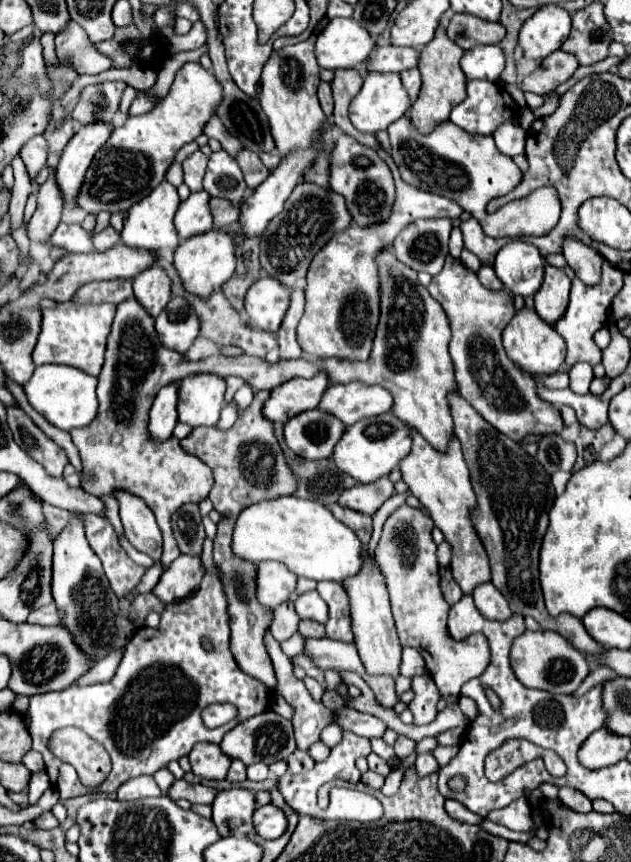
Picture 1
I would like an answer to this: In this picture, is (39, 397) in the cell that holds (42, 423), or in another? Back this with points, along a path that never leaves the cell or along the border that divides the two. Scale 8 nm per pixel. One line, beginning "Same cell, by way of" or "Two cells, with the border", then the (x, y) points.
Two cells, with the border (23, 385), (26, 396), (34, 410), (42, 414), (56, 428), (69, 431)

